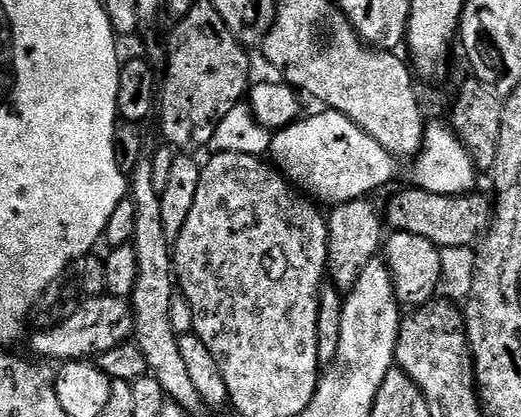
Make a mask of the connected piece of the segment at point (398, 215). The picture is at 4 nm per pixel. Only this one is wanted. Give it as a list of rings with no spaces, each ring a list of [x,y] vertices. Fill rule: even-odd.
[[[409,186],[405,192],[400,192],[385,207],[382,212],[383,219],[389,229],[418,234],[418,238],[426,238],[434,242],[442,250],[448,248],[471,249],[483,237],[484,233],[492,227],[494,219],[494,204],[491,199],[477,194],[463,196],[443,196],[427,192],[425,188]]]

